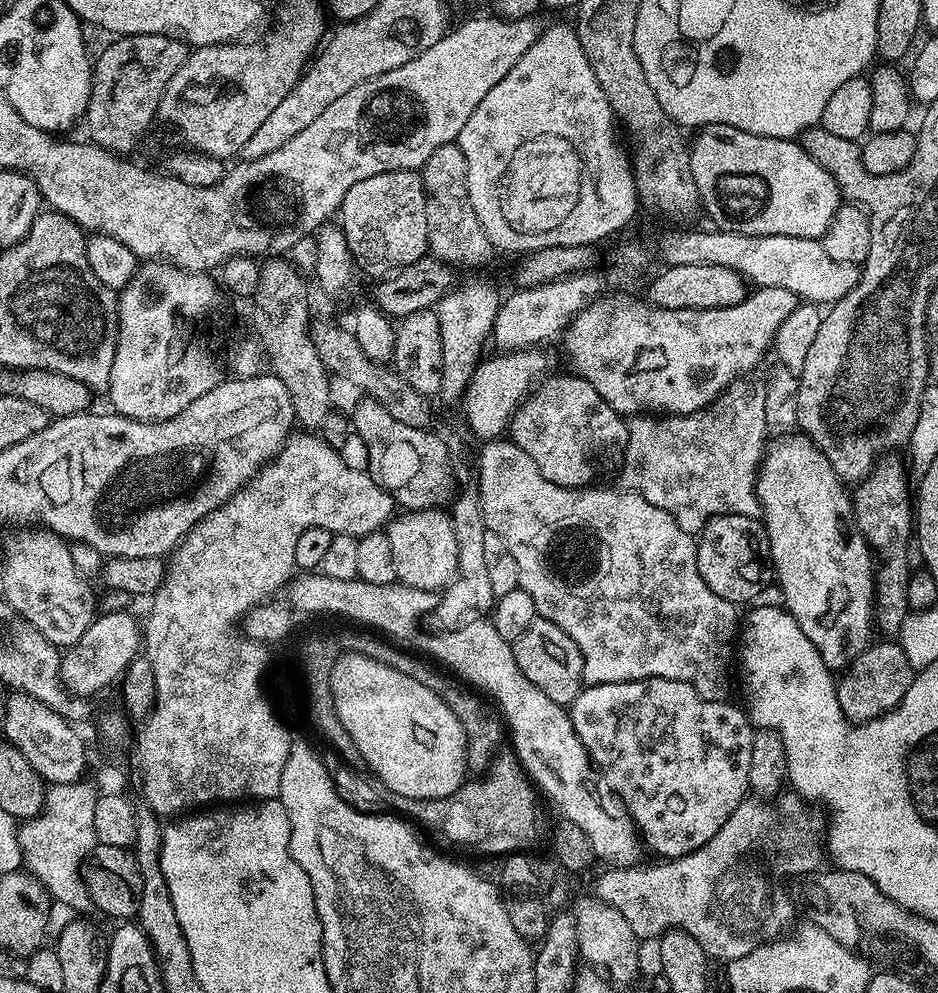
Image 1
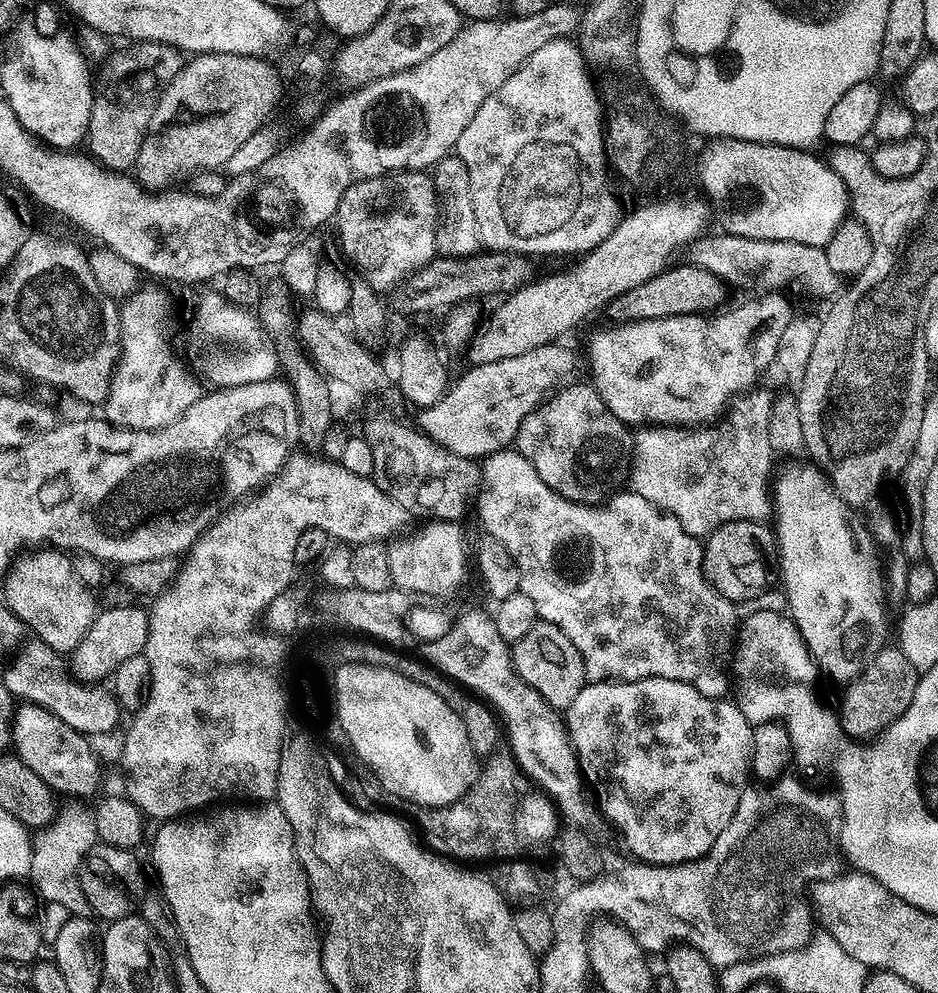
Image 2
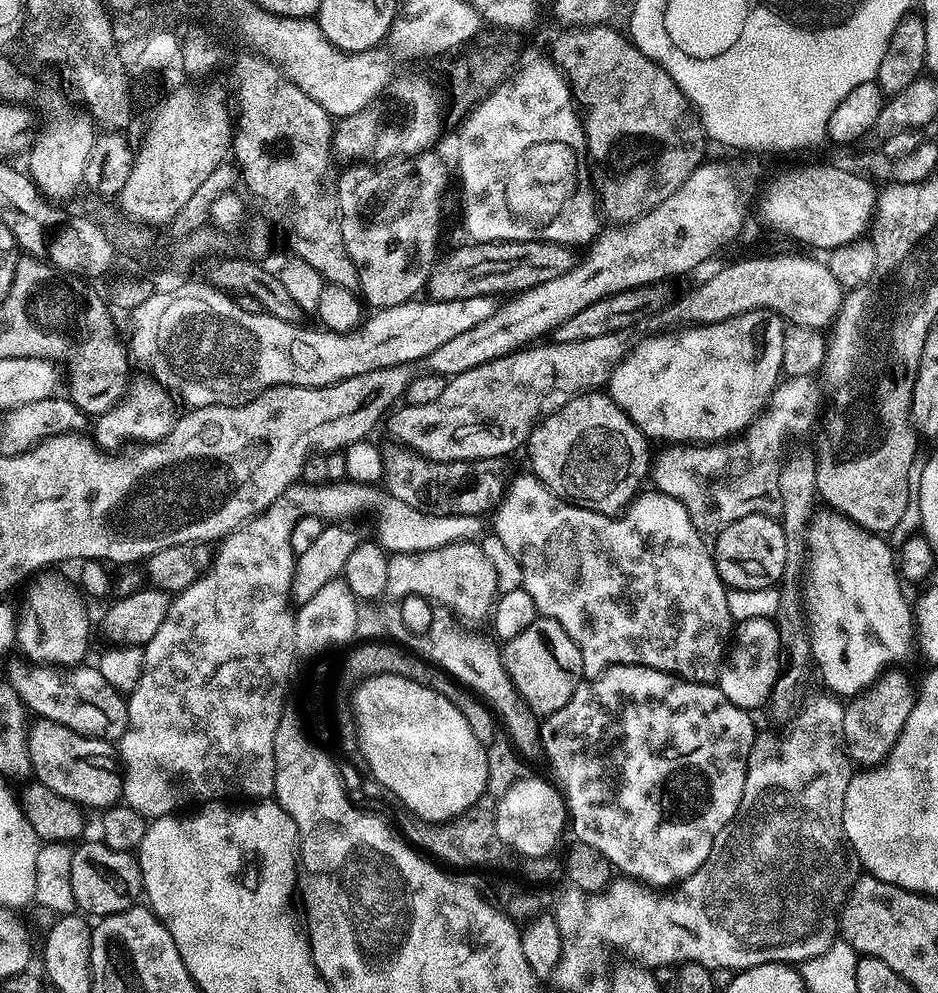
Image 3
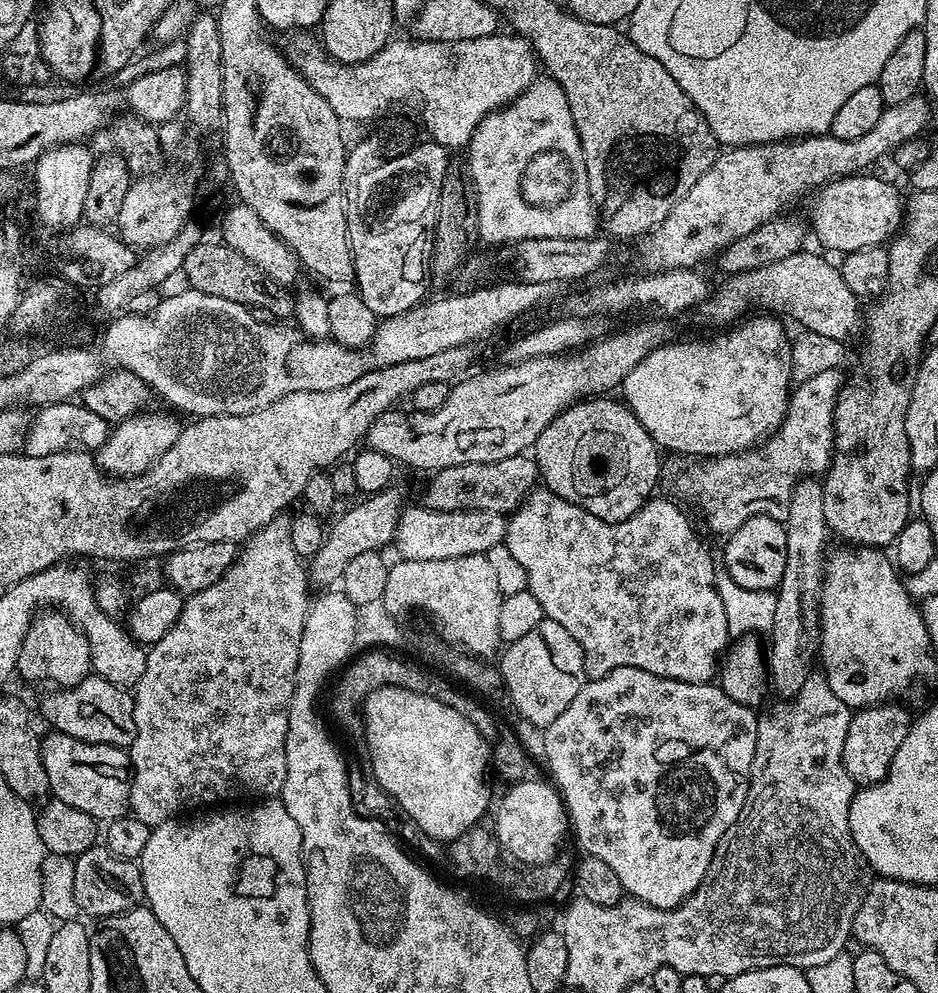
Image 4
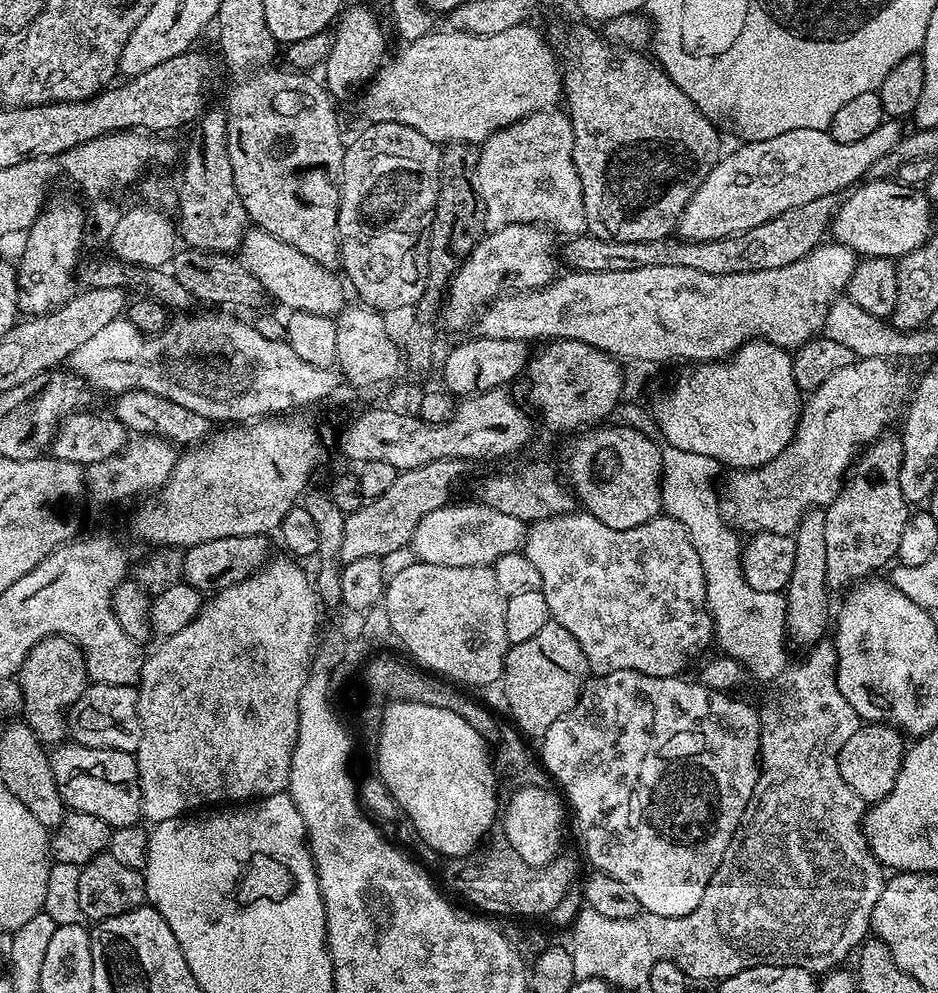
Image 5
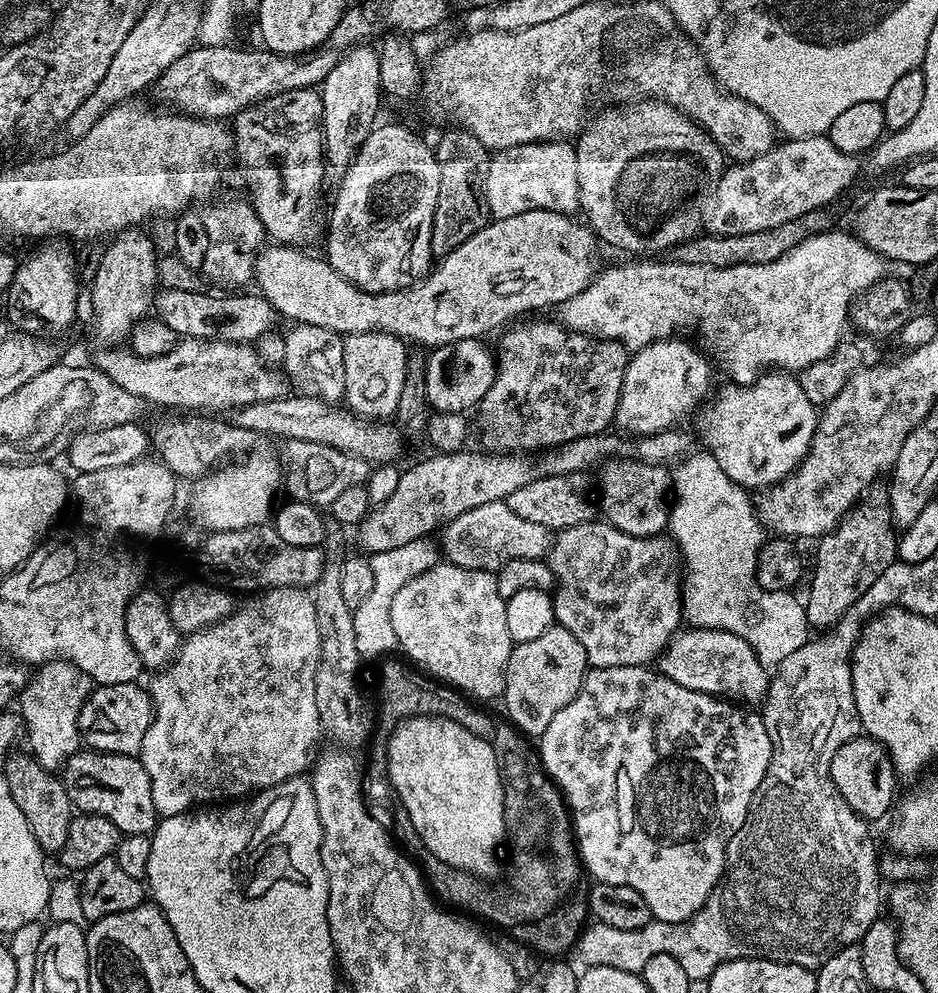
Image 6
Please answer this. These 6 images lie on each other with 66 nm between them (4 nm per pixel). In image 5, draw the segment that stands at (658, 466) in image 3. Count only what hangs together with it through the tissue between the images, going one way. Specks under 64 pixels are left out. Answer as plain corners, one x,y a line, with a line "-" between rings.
866,357
830,374
830,378
826,378
826,382
822,382
822,386
815,388
803,401
796,436
788,443
786,450
782,450
778,458
766,462
761,468
736,470
729,475
732,477
729,478
728,485
722,488
725,520
733,528
748,534
773,532
779,536
792,536
804,515
812,509
825,509
832,504
843,488
862,445
871,441
883,429
880,427
887,420
899,421
909,403
914,380
895,366
891,359

